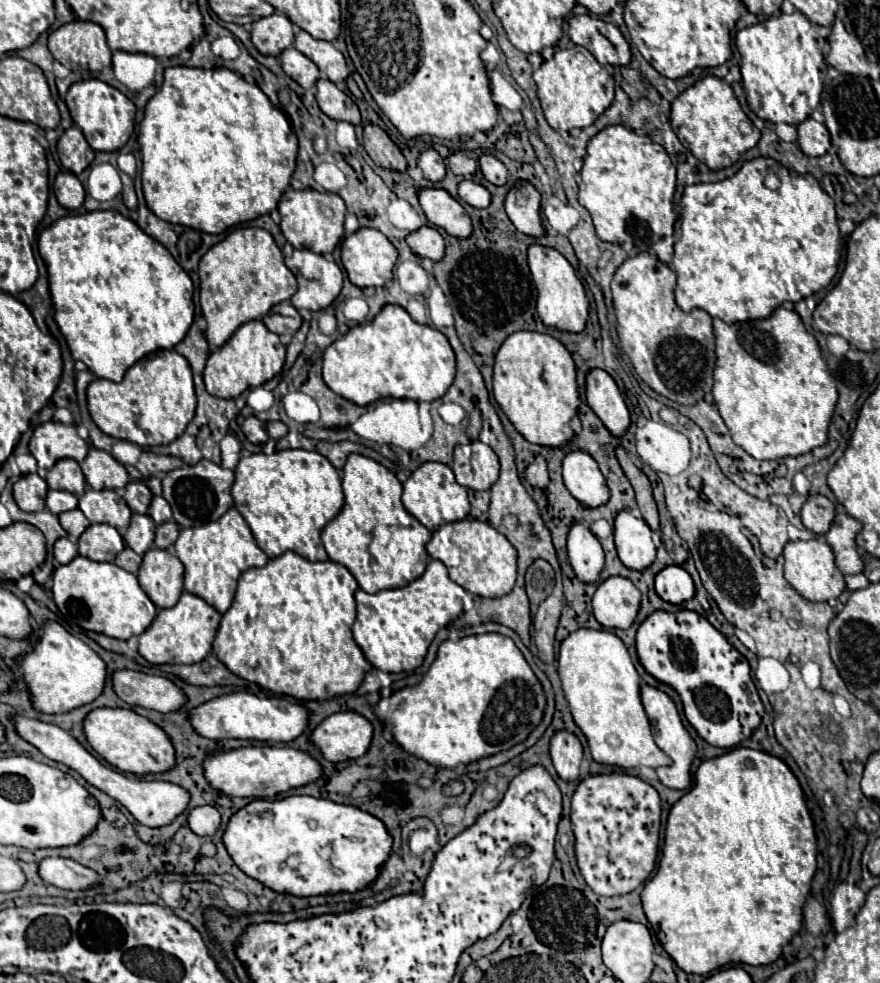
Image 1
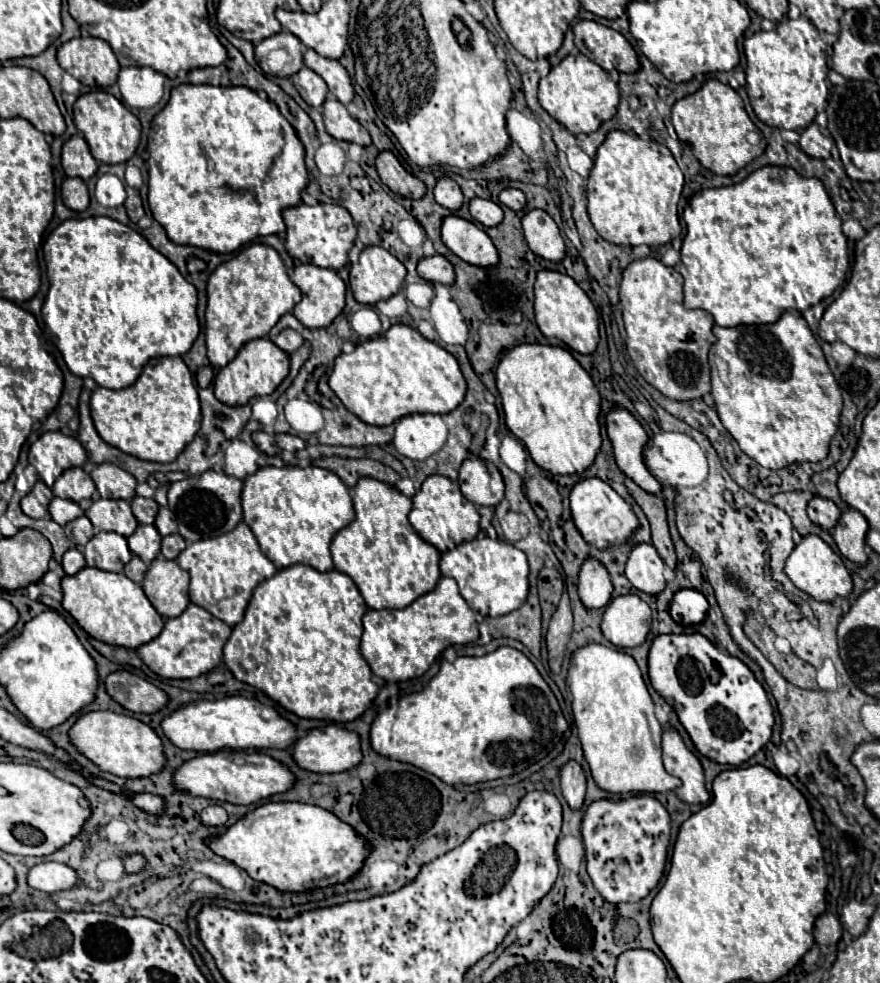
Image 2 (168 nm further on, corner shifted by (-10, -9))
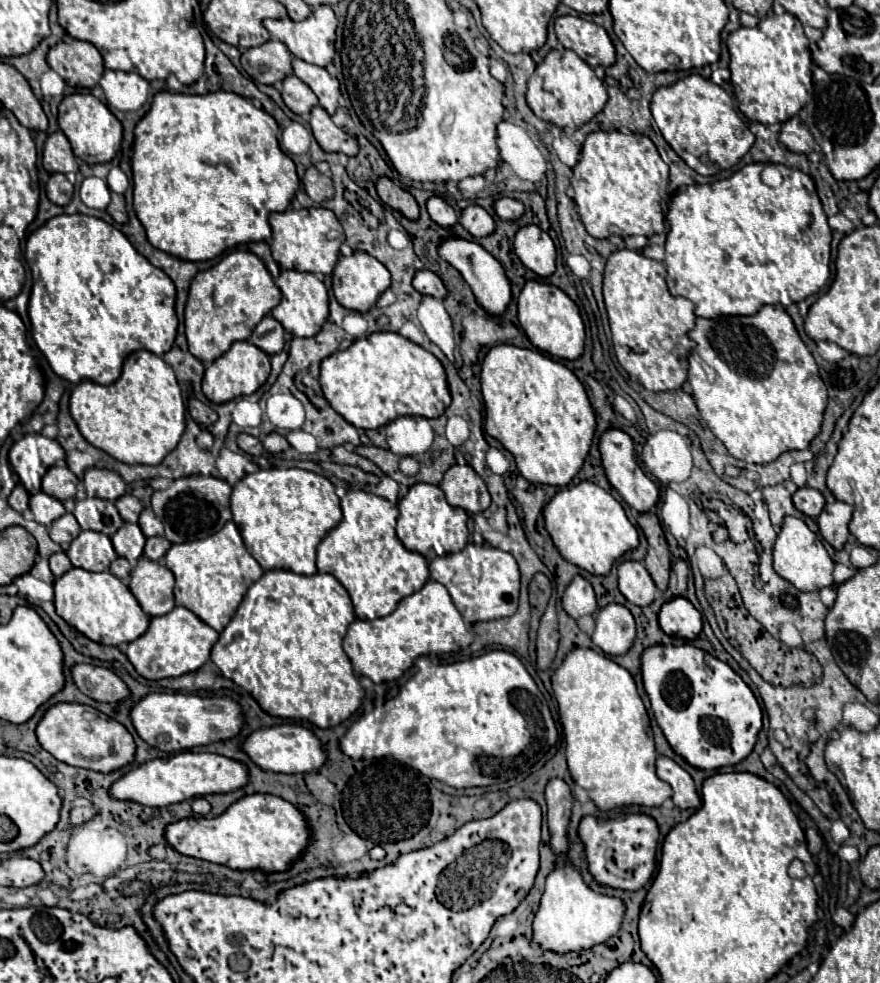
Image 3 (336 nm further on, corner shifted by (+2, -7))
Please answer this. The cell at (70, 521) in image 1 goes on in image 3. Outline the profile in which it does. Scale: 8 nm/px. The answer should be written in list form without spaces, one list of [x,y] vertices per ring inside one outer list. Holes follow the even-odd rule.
[[[63,514],[49,526],[49,536],[57,544],[71,544],[79,536],[79,524],[75,522],[73,514]]]

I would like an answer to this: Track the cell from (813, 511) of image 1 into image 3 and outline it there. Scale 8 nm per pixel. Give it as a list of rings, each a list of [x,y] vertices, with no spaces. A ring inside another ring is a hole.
[[[803,486],[799,488],[795,494],[793,494],[793,504],[799,512],[803,512],[805,516],[811,516],[811,518],[817,518],[825,506],[825,500],[821,496],[819,490],[815,488],[809,488],[809,486]]]

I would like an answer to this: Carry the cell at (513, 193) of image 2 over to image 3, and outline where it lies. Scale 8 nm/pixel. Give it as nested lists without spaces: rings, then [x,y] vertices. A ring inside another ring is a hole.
[[[499,198],[495,202],[495,212],[501,220],[519,220],[525,212],[523,204],[519,200],[513,200],[513,198]]]

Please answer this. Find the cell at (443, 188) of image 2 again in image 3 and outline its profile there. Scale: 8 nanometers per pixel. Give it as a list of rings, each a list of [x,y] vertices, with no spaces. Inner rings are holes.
[[[431,196],[427,202],[427,210],[431,220],[443,228],[453,228],[457,224],[455,210],[441,196]]]

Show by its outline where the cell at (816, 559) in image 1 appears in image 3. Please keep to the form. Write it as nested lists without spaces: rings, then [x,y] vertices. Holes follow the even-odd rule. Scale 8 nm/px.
[[[797,516],[783,518],[781,532],[777,534],[777,540],[773,546],[773,568],[781,578],[789,580],[795,588],[805,590],[805,592],[833,586],[833,560],[831,560],[831,556],[827,554],[825,546],[817,538],[817,534],[811,532],[809,526],[805,524],[805,520],[797,518]]]

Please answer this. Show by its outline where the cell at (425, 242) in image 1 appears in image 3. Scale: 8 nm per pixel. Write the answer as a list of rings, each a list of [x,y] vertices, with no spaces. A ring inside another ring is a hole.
[[[419,270],[413,278],[413,286],[423,296],[427,296],[427,294],[431,294],[433,298],[445,298],[447,296],[447,290],[445,290],[441,278],[429,270]]]

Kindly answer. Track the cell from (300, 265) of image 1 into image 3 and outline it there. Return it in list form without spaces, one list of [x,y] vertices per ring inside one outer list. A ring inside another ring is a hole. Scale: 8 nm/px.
[[[281,270],[275,286],[281,290],[281,302],[271,310],[271,316],[281,322],[281,326],[299,338],[315,336],[329,316],[329,296],[327,288],[315,274],[299,272],[299,270]]]

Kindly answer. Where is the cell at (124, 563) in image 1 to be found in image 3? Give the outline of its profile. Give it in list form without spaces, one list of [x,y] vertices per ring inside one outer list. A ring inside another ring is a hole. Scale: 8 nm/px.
[[[117,558],[115,562],[111,562],[111,574],[115,574],[123,584],[129,584],[129,574],[131,574],[131,566],[125,558]]]

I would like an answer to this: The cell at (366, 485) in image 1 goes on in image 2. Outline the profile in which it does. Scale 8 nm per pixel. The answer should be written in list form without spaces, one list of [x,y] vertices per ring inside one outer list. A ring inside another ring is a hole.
[[[359,478],[359,482],[353,488],[353,506],[355,506],[355,520],[337,532],[337,536],[331,542],[331,556],[335,562],[335,570],[347,574],[357,584],[359,592],[363,594],[369,608],[383,610],[383,608],[405,608],[419,596],[431,592],[437,586],[437,580],[441,578],[439,572],[439,556],[441,552],[425,542],[409,524],[407,514],[411,510],[411,498],[401,494],[397,488],[375,480],[375,478]]]

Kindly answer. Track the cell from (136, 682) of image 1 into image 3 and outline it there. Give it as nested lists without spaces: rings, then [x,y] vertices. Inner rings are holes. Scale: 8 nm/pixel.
[[[75,664],[71,668],[75,686],[97,702],[121,702],[129,696],[125,682],[107,668],[93,664]]]

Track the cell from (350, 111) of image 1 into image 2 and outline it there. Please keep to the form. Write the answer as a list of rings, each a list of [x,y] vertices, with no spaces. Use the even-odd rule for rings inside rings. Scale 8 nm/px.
[[[327,96],[325,104],[323,104],[323,120],[325,120],[325,128],[327,132],[337,138],[337,140],[347,140],[347,142],[355,142],[361,146],[369,146],[371,144],[371,136],[369,132],[361,126],[359,120],[355,120],[345,104],[339,104],[339,100],[335,100],[335,96]]]

